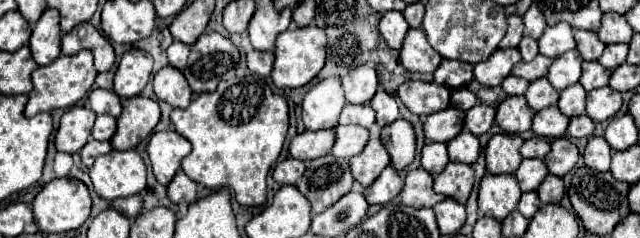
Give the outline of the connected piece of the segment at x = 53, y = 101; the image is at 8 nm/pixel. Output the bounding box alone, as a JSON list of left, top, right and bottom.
[24,50,98,118]

